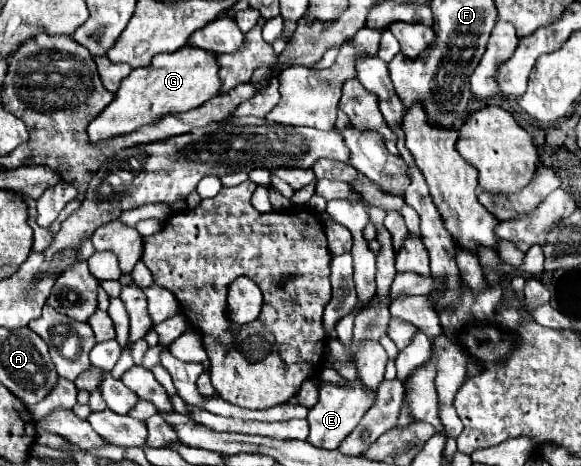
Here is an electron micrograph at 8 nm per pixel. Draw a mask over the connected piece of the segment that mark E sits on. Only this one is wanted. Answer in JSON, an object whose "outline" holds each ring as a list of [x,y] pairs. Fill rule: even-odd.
{"outline":[[[352,382],[350,386],[332,386],[322,384],[320,388],[320,400],[314,408],[310,408],[308,424],[310,424],[310,436],[308,442],[316,448],[334,450],[342,444],[342,440],[358,426],[360,418],[370,410],[372,398],[366,394],[366,386],[362,382]]]}

